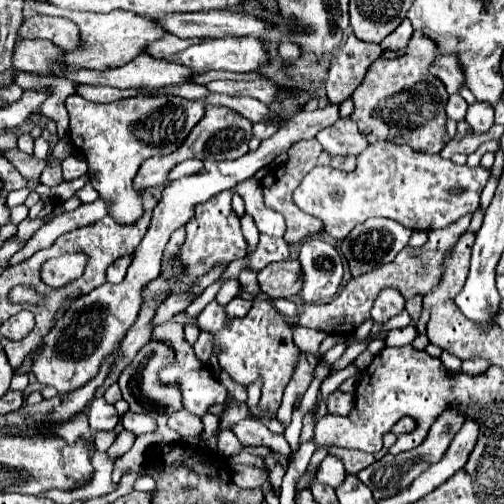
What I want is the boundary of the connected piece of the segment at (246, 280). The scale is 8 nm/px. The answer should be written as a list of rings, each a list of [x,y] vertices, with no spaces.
[[[247,268],[241,270],[239,282],[245,284],[245,292],[251,292],[253,296],[259,296],[261,294],[261,290],[257,286],[257,270],[247,270]]]

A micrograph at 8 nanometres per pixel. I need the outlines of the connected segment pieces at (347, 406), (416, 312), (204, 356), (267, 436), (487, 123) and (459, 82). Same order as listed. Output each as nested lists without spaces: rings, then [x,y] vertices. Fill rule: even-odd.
[[[335,390],[335,392],[331,392],[331,394],[327,396],[327,412],[329,412],[329,414],[346,416],[349,414],[349,410],[352,410],[354,402],[355,396],[353,396],[353,394]]]
[[[416,295],[412,299],[406,301],[405,308],[409,312],[410,316],[415,316],[415,317],[412,317],[411,319],[411,321],[413,321],[414,323],[417,323],[417,320],[418,320],[417,316],[420,316],[420,313],[423,309],[422,300],[423,300],[423,296]]]
[[[201,332],[197,342],[193,344],[193,350],[197,354],[199,360],[209,360],[209,354],[211,354],[211,348],[213,348],[213,334],[211,332]]]
[[[239,420],[231,426],[231,432],[239,438],[239,442],[243,446],[269,446],[271,450],[275,450],[277,454],[283,454],[289,458],[291,454],[291,448],[289,448],[289,442],[283,438],[283,436],[277,436],[277,434],[271,434],[263,424],[255,422],[255,420]]]
[[[476,101],[469,105],[465,120],[472,127],[473,132],[486,134],[494,125],[494,110],[487,102]]]
[[[455,56],[437,58],[431,68],[431,74],[445,82],[445,90],[449,90],[449,94],[455,94],[463,86],[463,72]]]

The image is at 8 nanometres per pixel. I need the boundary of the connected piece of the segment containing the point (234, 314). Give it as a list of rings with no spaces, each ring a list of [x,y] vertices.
[[[233,298],[227,306],[227,318],[233,320],[233,318],[243,318],[249,308],[251,308],[251,302],[249,300],[241,300],[241,298]]]

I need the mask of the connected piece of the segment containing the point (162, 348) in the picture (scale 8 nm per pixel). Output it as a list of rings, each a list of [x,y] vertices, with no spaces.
[[[151,340],[147,342],[137,356],[133,358],[133,362],[121,372],[121,380],[119,380],[119,388],[123,392],[123,398],[129,402],[129,410],[131,412],[139,412],[139,414],[149,414],[153,416],[161,428],[165,428],[167,418],[183,408],[183,398],[181,398],[181,390],[175,384],[163,384],[159,380],[159,370],[163,366],[169,366],[169,362],[173,362],[175,350],[161,342],[161,340]]]

